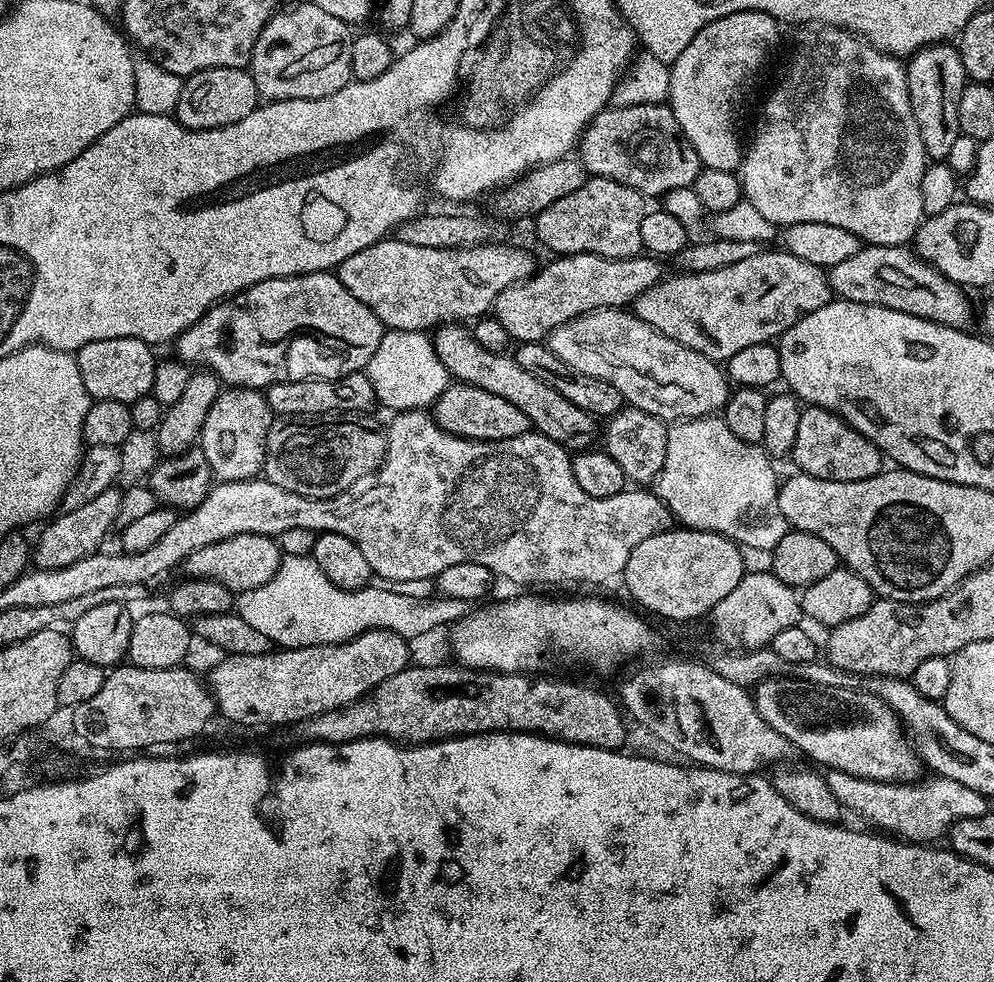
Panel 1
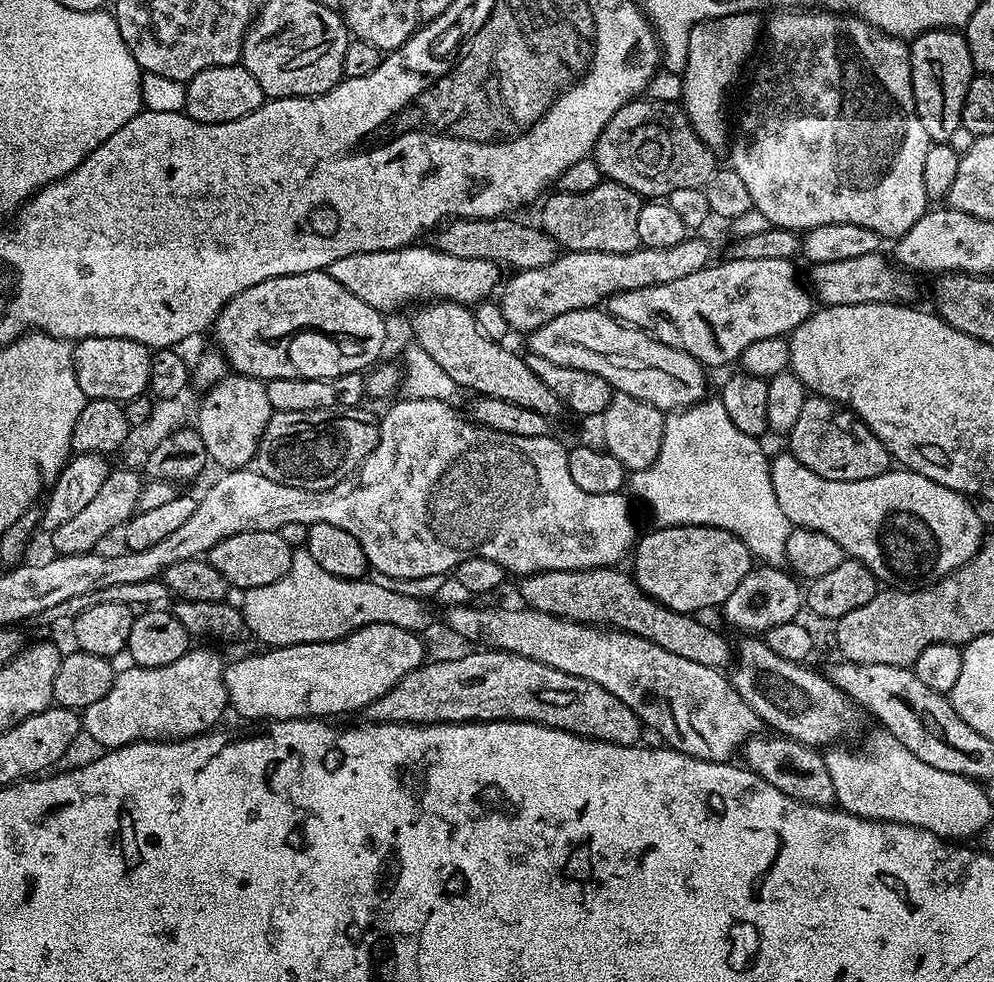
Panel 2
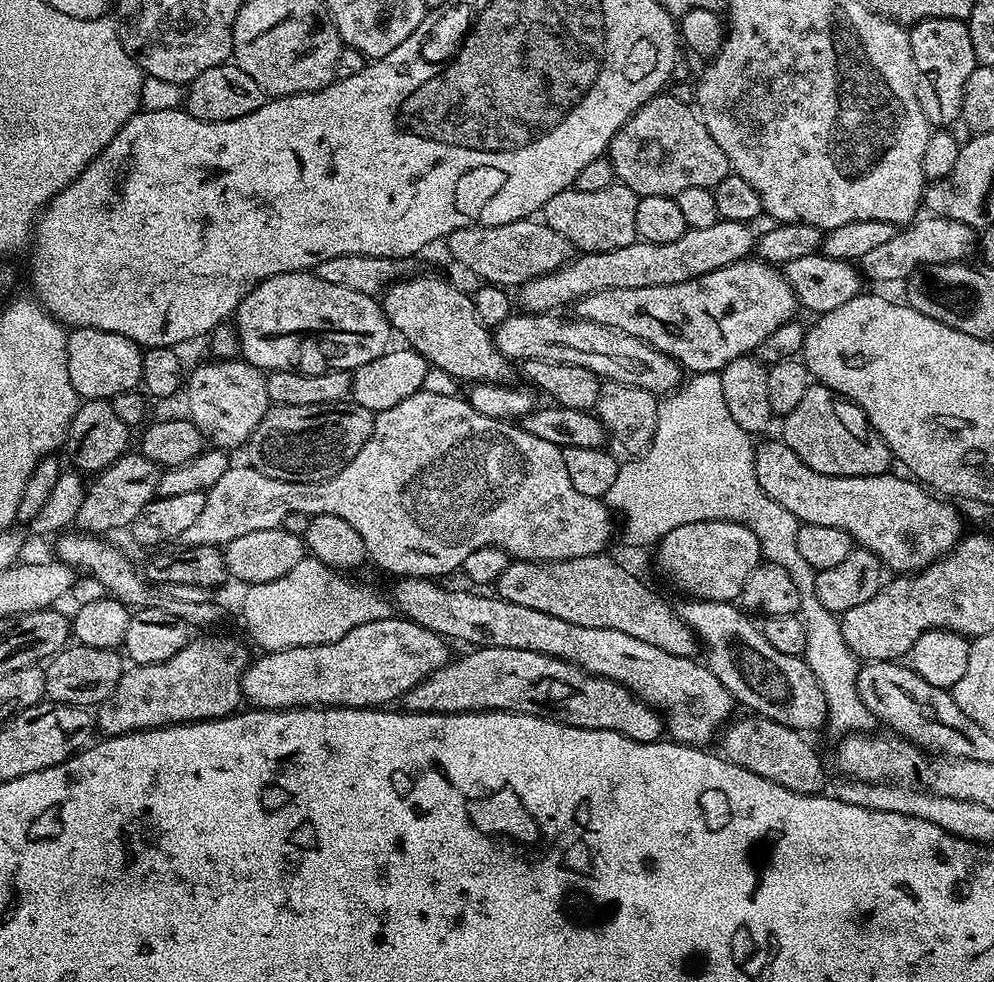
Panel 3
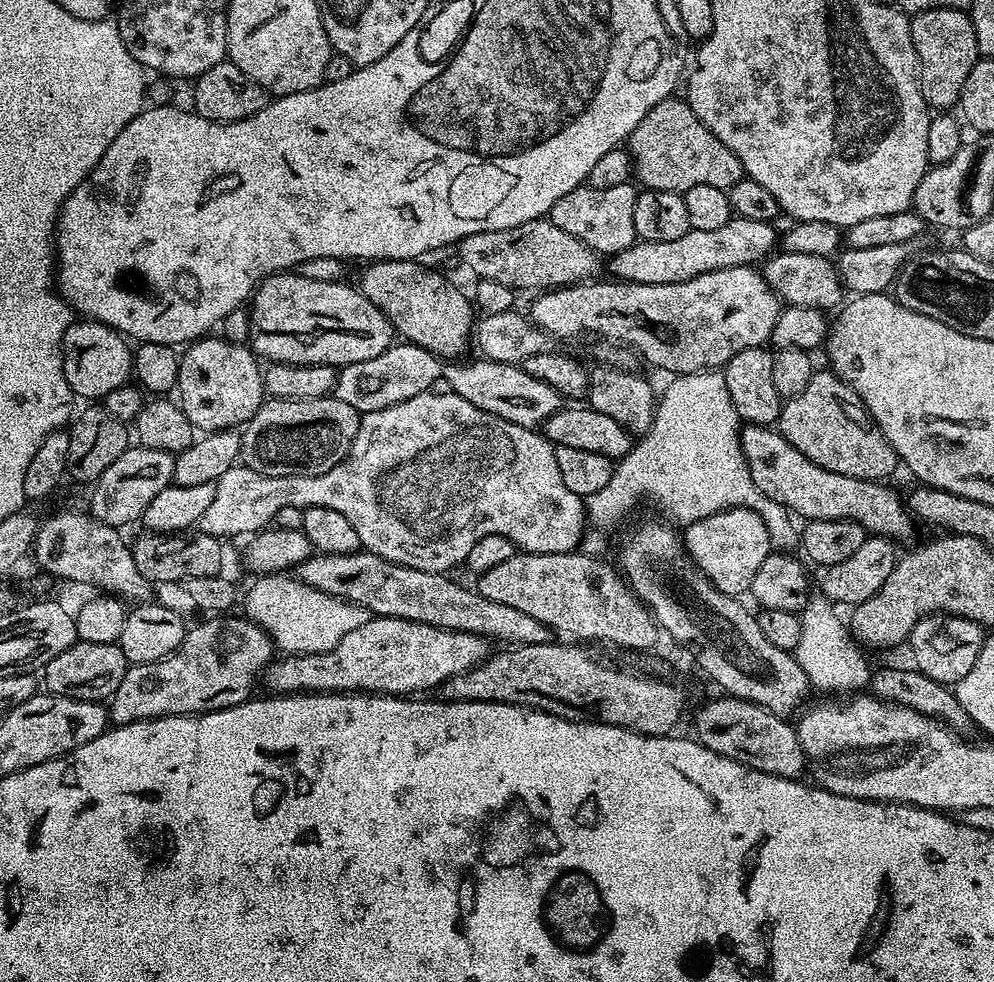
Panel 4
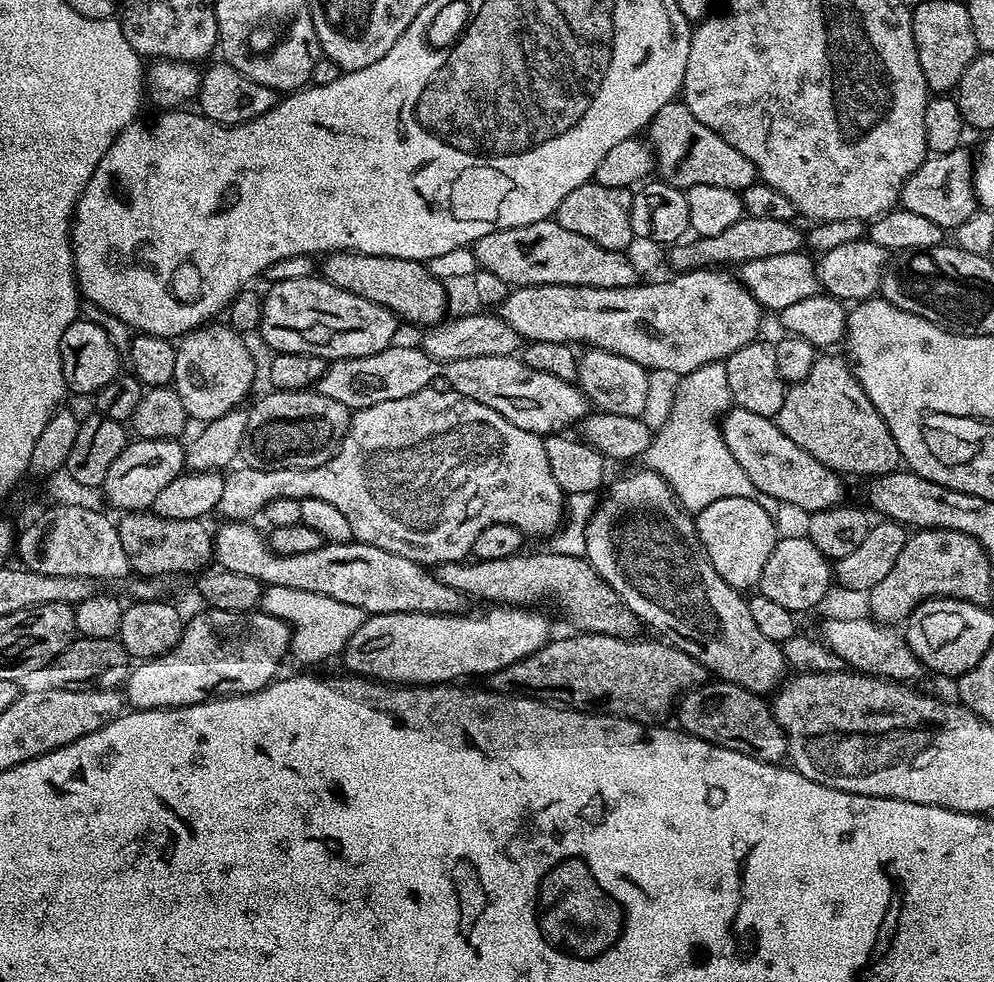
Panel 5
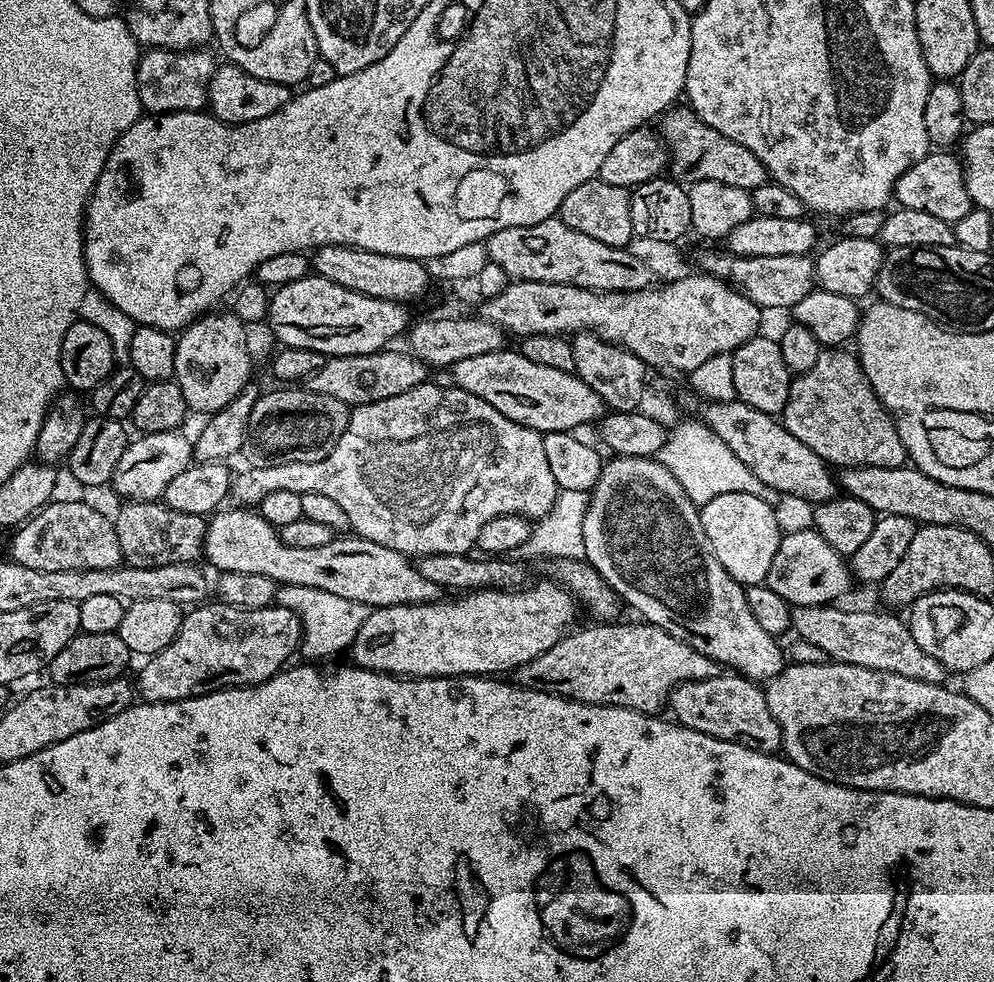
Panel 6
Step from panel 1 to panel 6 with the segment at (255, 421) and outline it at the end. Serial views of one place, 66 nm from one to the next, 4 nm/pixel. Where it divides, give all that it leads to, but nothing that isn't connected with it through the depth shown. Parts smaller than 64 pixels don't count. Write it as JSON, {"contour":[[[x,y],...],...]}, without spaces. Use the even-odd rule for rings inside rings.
{"contour":[[[212,310],[192,321],[179,333],[174,354],[174,379],[182,390],[182,398],[186,398],[189,409],[193,413],[211,414],[220,412],[227,404],[238,398],[241,390],[250,383],[252,377],[252,352],[248,349],[246,326],[231,310]]]}

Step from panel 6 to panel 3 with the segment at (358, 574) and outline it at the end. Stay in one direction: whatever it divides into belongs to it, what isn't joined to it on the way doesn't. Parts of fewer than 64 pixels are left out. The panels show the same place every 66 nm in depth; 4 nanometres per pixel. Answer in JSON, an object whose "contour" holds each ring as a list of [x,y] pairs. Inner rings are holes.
{"contour":[[[401,576],[395,581],[390,599],[395,611],[401,617],[413,620],[418,626],[435,632],[449,642],[461,640],[464,646],[493,648],[506,646],[510,650],[534,650],[538,654],[553,656],[559,660],[569,660],[591,676],[601,676],[607,680],[618,682],[628,688],[643,704],[659,712],[667,735],[677,744],[708,746],[717,739],[718,733],[733,719],[734,701],[730,690],[714,678],[707,663],[690,656],[666,654],[666,650],[658,650],[658,646],[650,646],[650,642],[638,642],[638,638],[630,638],[630,634],[622,634],[622,630],[602,630],[598,626],[574,626],[574,622],[562,622],[562,618],[554,618],[552,614],[542,614],[542,610],[530,610],[530,606],[522,606],[514,602],[506,602],[495,594],[475,596],[472,592],[463,592],[460,588],[443,588],[443,583],[422,576]]]}

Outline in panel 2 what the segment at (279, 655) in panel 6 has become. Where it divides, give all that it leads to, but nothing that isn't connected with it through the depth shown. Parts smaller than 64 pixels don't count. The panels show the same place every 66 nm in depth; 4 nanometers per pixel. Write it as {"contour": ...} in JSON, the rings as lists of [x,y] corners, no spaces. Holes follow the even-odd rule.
{"contour":[[[193,647],[186,654],[182,654],[182,658],[178,658],[178,662],[170,662],[170,666],[162,666],[161,668],[137,668],[128,666],[128,669],[117,671],[114,682],[110,686],[110,690],[99,702],[94,702],[91,706],[82,709],[82,732],[85,737],[89,736],[96,744],[101,744],[101,749],[111,750],[113,748],[121,748],[127,744],[137,744],[140,740],[189,740],[191,736],[205,735],[217,727],[216,724],[224,716],[224,711],[229,711],[228,691],[226,690],[226,682],[224,681],[225,661],[220,661],[220,656],[216,652],[211,652],[208,648]]]}

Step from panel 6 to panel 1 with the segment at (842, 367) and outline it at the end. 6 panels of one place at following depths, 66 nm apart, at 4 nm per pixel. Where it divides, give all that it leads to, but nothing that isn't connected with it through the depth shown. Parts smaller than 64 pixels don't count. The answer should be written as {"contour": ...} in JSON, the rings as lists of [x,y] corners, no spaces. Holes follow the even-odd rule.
{"contour":[[[805,407],[798,418],[798,435],[790,460],[797,464],[806,476],[833,480],[834,482],[858,482],[874,478],[885,467],[886,460],[870,438],[854,430],[846,421],[825,408]]]}

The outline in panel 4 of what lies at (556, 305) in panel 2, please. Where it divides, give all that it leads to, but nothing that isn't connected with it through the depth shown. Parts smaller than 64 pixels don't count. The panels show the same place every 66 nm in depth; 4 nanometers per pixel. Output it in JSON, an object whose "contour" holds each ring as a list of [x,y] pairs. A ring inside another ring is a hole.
{"contour":[[[738,216],[728,220],[726,226],[718,226],[718,230],[692,230],[682,234],[682,238],[674,238],[674,242],[640,240],[626,250],[614,253],[606,268],[617,281],[626,284],[673,284],[714,270],[759,265],[777,244],[778,232],[772,224],[750,222],[750,218]]]}

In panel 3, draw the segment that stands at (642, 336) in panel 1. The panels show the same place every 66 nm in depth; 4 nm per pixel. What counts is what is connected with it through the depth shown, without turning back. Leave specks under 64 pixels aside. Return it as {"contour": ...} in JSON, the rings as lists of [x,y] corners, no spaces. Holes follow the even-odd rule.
{"contour":[[[513,314],[508,316],[506,322],[502,322],[494,330],[496,348],[513,362],[545,360],[546,362],[558,362],[559,364],[586,366],[586,370],[594,370],[594,374],[604,380],[617,380],[623,384],[638,386],[647,392],[667,394],[675,392],[680,387],[682,383],[682,369],[680,365],[676,361],[671,360],[666,354],[654,350],[654,346],[650,346],[630,334],[620,332],[617,328],[602,326],[598,322],[590,322],[589,320],[581,320],[579,318],[563,320],[560,316],[563,315]]]}

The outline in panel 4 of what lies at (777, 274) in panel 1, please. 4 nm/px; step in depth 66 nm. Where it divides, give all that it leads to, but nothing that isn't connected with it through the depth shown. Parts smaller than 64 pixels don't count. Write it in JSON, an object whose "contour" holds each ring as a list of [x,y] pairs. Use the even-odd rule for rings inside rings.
{"contour":[[[752,266],[714,270],[710,274],[698,274],[698,278],[673,284],[626,284],[612,278],[604,279],[541,291],[530,311],[532,323],[552,338],[576,336],[580,331],[593,332],[600,336],[596,338],[601,341],[615,342],[667,374],[683,374],[723,369],[734,354],[767,345],[772,338],[774,322],[778,322],[782,311],[782,301],[765,282],[763,271]]]}

